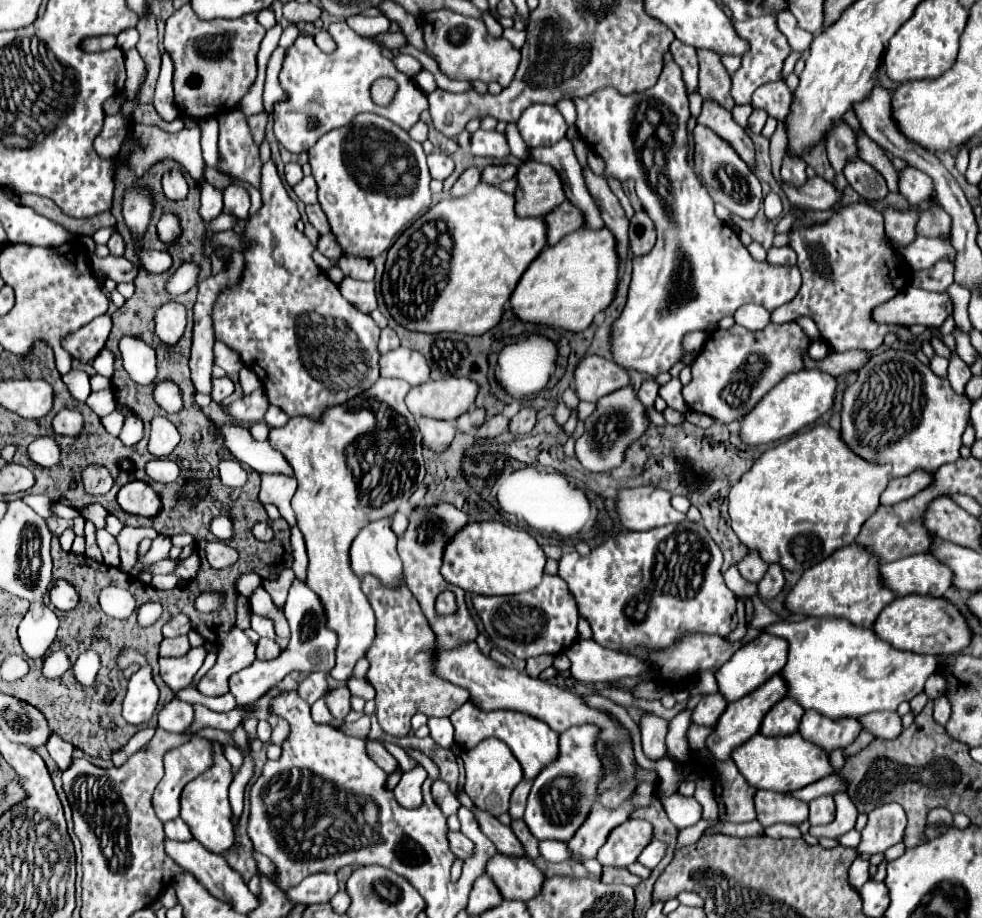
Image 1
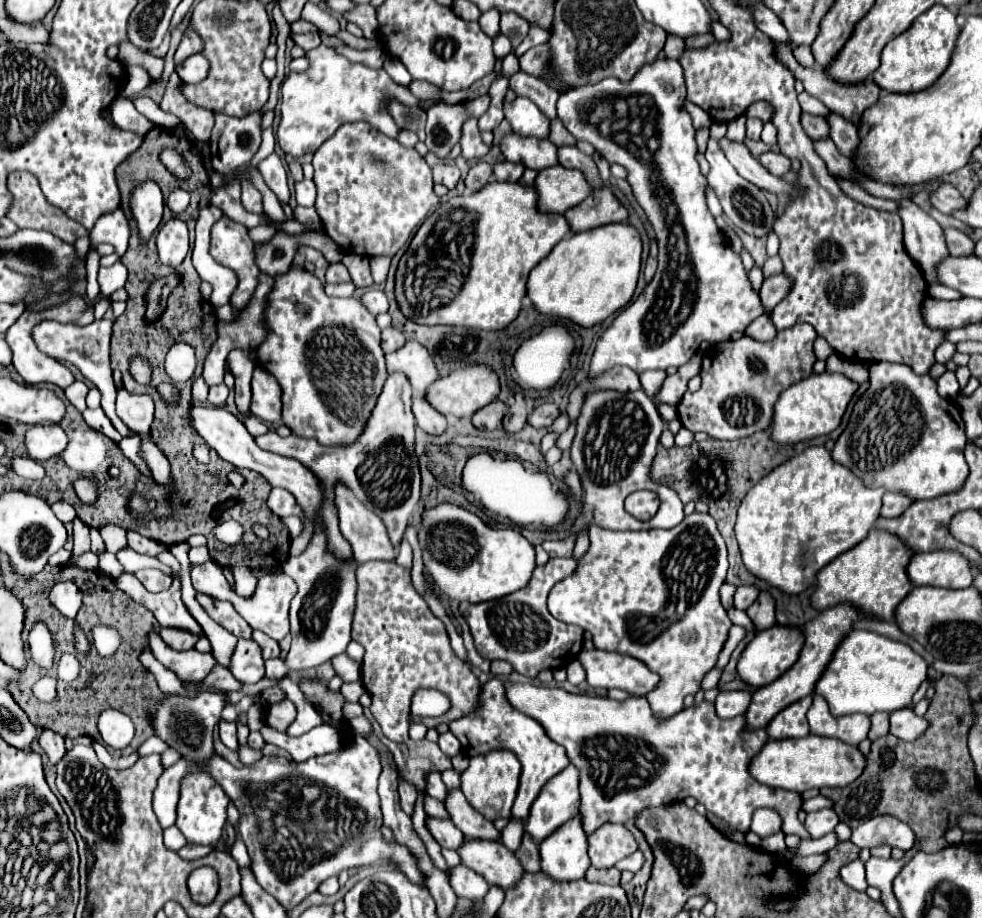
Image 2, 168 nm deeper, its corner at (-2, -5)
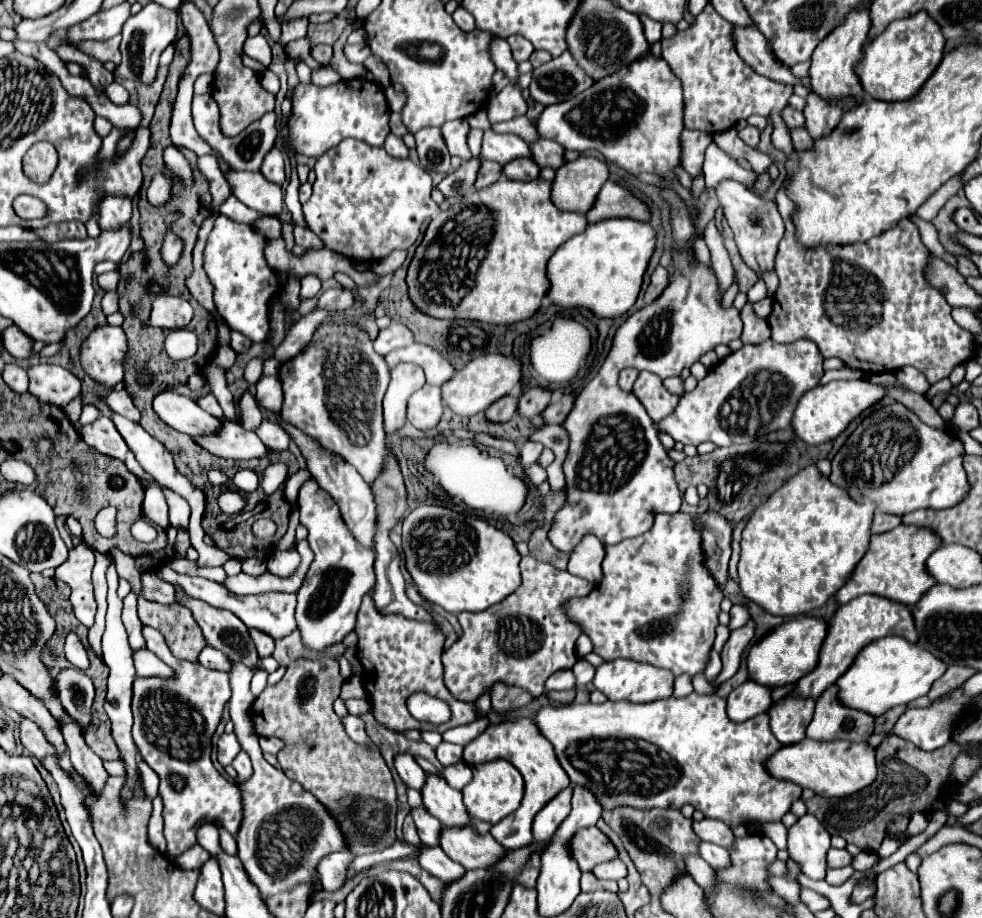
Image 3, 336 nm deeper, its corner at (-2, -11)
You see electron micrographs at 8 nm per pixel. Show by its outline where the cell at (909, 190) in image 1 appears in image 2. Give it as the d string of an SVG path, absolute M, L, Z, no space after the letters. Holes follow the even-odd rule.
M942 182L942 184L930 194L930 202L932 202L934 208L938 208L938 210L944 212L944 214L950 214L952 210L966 206L966 200L964 200L964 204L962 204L960 192L958 192L950 182Z

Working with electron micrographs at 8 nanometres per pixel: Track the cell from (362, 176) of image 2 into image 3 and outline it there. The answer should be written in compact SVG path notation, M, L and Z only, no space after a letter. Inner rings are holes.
M344 140L330 152L322 154L316 160L316 182L312 186L310 200L302 206L306 226L324 240L326 248L356 260L356 262L374 262L388 256L392 250L408 250L426 218L440 212L438 204L430 198L432 178L410 158L392 158L382 148L368 146L360 140Z

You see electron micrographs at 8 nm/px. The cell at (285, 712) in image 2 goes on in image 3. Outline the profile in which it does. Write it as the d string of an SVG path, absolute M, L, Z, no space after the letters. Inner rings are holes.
M298 658L294 660L286 676L274 684L266 686L264 692L254 700L252 704L252 722L254 732L258 736L276 736L284 742L284 748L278 752L278 762L284 770L284 774L302 784L302 788L308 788L310 794L318 796L330 812L334 812L334 820L342 824L342 830L346 832L346 848L354 856L370 854L376 850L384 850L394 844L394 822L396 822L396 788L390 774L390 768L382 760L376 744L356 744L346 732L340 722L340 716L334 712L332 704L340 696L340 668L336 658ZM326 682L332 682L332 688L326 686Z

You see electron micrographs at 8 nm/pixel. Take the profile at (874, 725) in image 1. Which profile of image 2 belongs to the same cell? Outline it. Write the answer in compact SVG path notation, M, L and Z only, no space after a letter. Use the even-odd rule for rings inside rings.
M910 708L890 714L890 734L904 742L916 740L926 730L926 726L928 722L924 718L918 718Z

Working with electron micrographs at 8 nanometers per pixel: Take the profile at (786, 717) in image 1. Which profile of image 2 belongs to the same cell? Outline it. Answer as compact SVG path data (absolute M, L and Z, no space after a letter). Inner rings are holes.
M806 696L790 704L788 708L784 708L780 714L776 714L776 718L772 718L772 722L766 726L768 736L774 740L780 740L780 738L802 738L810 734L808 720L806 720L806 712L810 704L812 704L812 698Z

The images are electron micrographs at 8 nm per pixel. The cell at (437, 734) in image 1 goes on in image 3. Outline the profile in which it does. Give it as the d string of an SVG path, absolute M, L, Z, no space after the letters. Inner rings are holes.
M442 742L436 748L436 758L440 760L442 766L452 766L462 762L462 746L458 744L450 744L450 742Z

